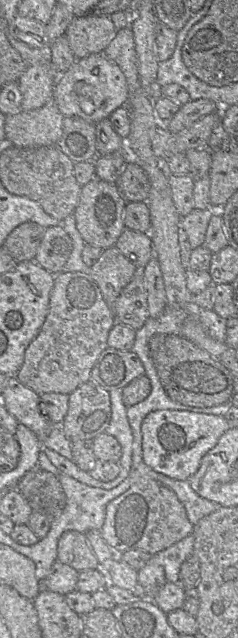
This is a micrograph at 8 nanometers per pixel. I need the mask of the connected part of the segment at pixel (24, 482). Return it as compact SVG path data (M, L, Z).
M40 467L28 471L16 484L16 489L27 500L33 512L55 519L65 509L66 495L58 476Z

